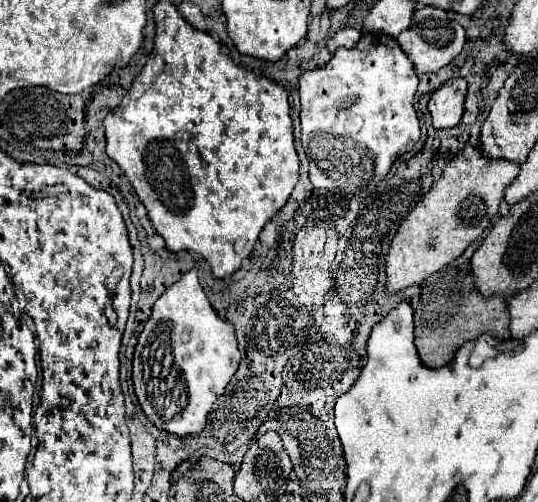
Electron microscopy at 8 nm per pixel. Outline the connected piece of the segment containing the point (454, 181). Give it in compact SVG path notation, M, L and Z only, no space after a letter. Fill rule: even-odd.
M467 145L443 171L441 179L433 183L433 187L429 189L429 193L415 205L415 209L401 221L397 233L393 235L387 255L385 255L385 293L395 293L395 291L403 291L407 287L419 285L425 279L429 279L433 273L441 271L443 267L447 267L451 263L451 259L457 259L467 247L469 243L473 243L475 239L481 237L481 233L489 227L491 219L497 215L499 211L499 203L503 199L503 191L505 187L509 187L513 183L513 179L519 173L519 165L517 163L509 163L509 161L491 161L485 155L481 155L481 151L477 147Z

